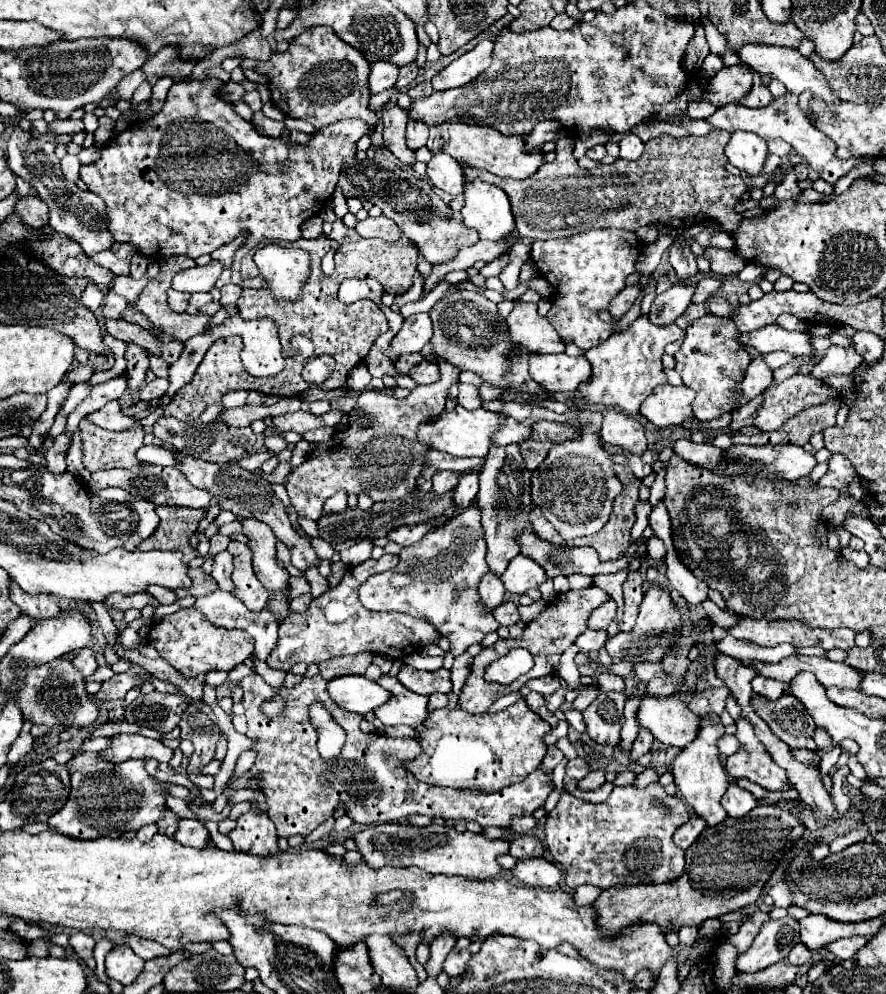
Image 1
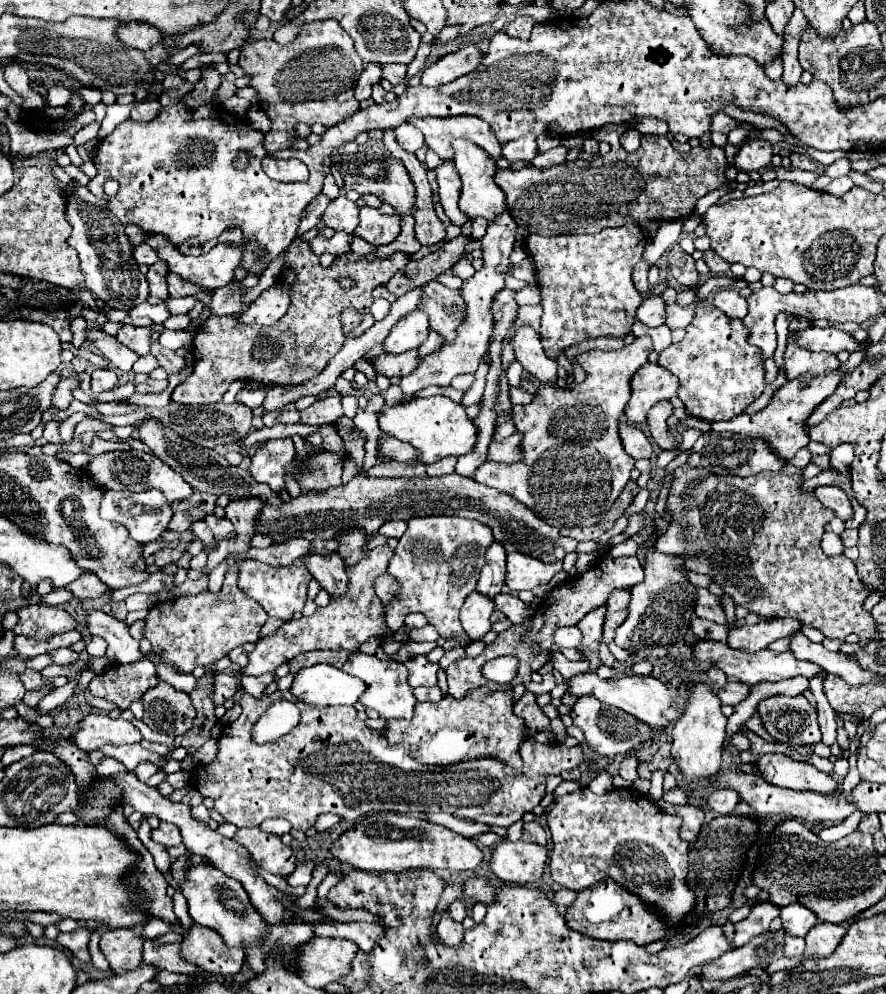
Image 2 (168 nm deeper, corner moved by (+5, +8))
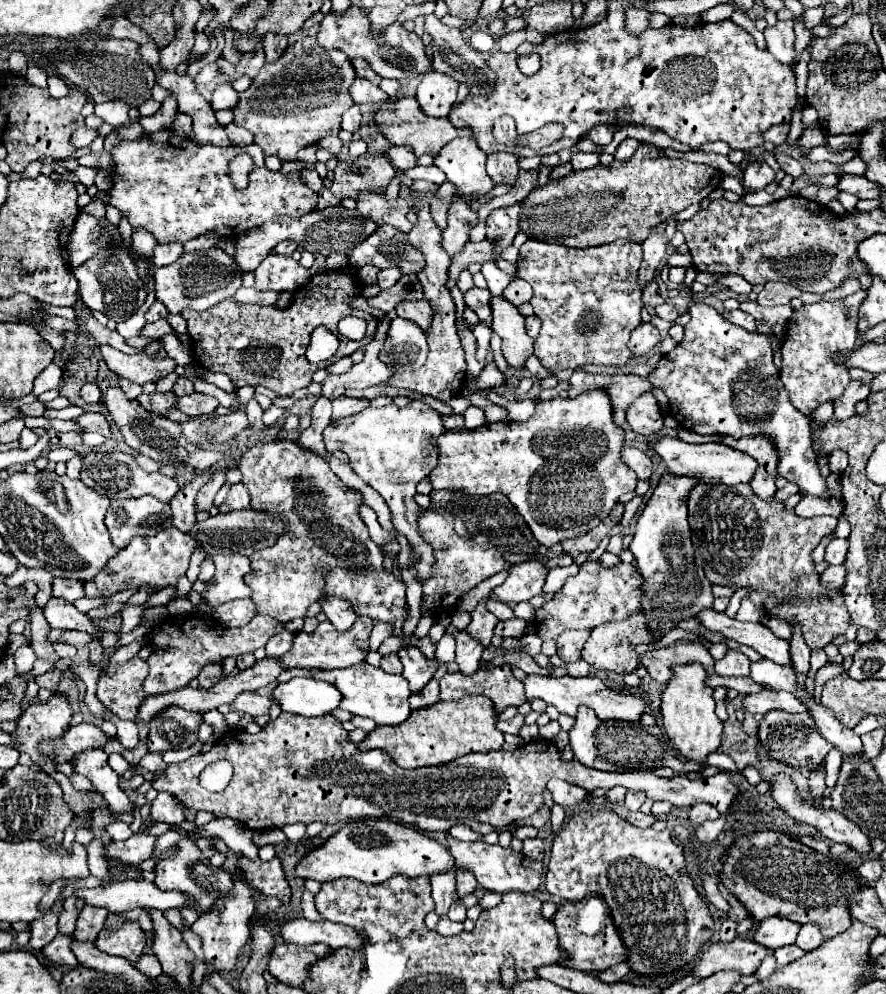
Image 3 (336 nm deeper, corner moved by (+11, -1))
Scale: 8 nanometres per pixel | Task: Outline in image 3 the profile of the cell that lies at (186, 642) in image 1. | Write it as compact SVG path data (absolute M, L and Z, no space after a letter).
M180 616L180 618L166 618L150 630L152 654L148 656L150 674L144 680L146 694L162 694L168 690L184 688L192 678L200 674L204 664L224 660L228 656L240 656L262 648L270 636L284 630L284 624L272 620L272 616L254 616L246 626L240 628L222 628L216 630L214 624L208 624L200 616Z

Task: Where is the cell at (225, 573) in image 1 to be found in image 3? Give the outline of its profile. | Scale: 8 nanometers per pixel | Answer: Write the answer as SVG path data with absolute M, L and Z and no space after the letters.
M198 474L192 484L186 484L180 488L180 492L170 500L172 508L172 522L182 532L192 532L196 524L196 492L202 484L208 482L208 474Z

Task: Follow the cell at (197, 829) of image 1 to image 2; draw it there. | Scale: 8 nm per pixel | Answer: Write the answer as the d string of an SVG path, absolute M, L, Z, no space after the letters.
M160 823L158 829L152 829L152 841L164 845L164 847L176 847L182 843L182 837L180 837L180 829L174 827L172 823Z

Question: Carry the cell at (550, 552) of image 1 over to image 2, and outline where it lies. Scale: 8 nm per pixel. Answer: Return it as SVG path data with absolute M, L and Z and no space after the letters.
M458 473L446 477L426 477L426 479L406 479L406 477L376 479L376 477L356 475L350 483L338 489L326 489L320 493L302 493L300 497L292 497L288 503L282 503L280 507L272 507L270 503L264 503L256 519L256 533L268 535L276 543L294 537L302 537L308 541L332 539L340 535L340 531L348 531L356 527L368 533L376 533L386 521L392 519L408 521L414 517L428 517L428 515L458 515L486 523L492 529L494 539L504 545L506 553L518 551L536 557L544 563L562 561L564 555L576 551L578 545L578 541L562 537L558 529L538 519L526 505L516 501L512 495L480 485L474 479L468 479Z

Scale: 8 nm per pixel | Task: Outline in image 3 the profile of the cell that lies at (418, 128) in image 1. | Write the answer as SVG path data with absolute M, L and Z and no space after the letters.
M390 146L386 150L386 156L390 158L390 162L398 168L398 170L408 170L408 168L414 168L416 166L416 156L412 152L412 148L396 148L396 146Z

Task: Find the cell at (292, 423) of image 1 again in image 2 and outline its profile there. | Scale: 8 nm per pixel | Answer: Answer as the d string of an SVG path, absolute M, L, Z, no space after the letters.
M340 395L318 399L314 405L300 411L302 423L306 423L306 425L332 425L332 423L336 423L340 417L344 417L344 409L342 409L340 399L342 399Z

